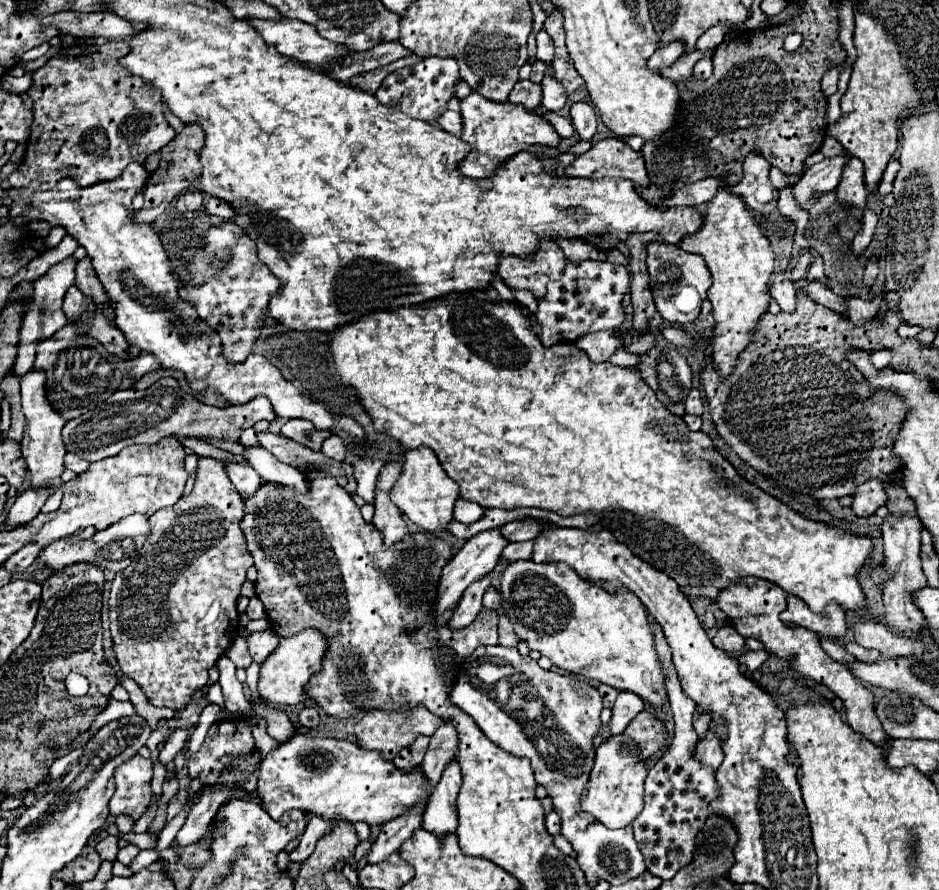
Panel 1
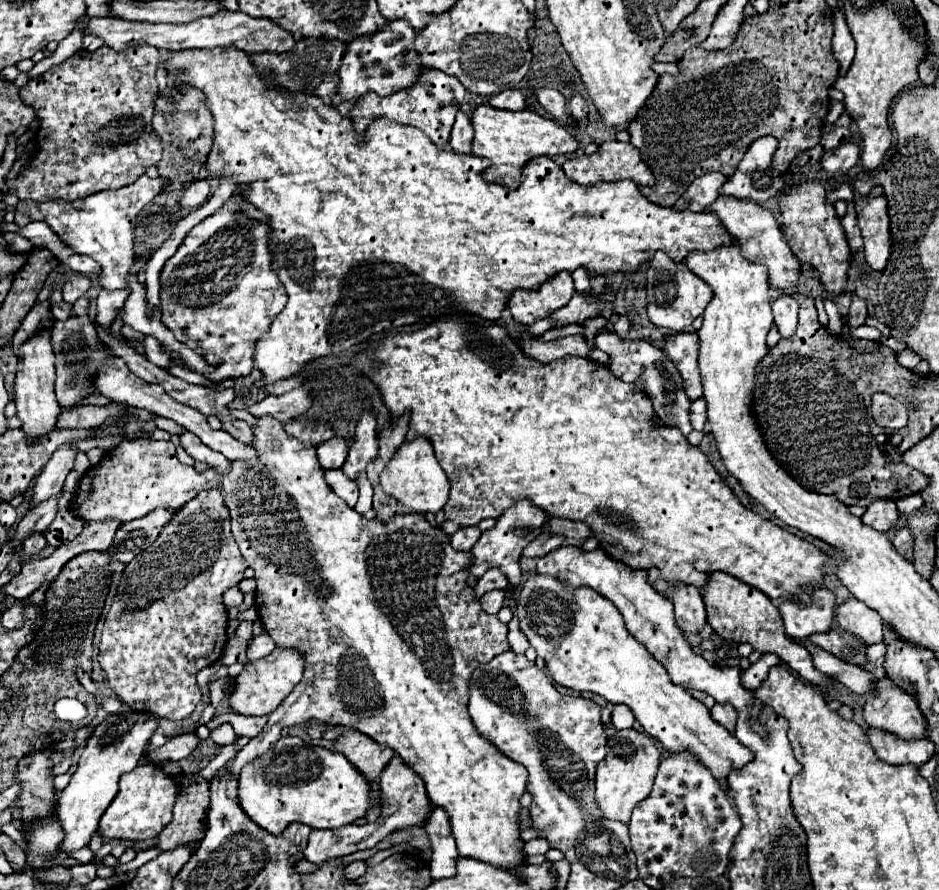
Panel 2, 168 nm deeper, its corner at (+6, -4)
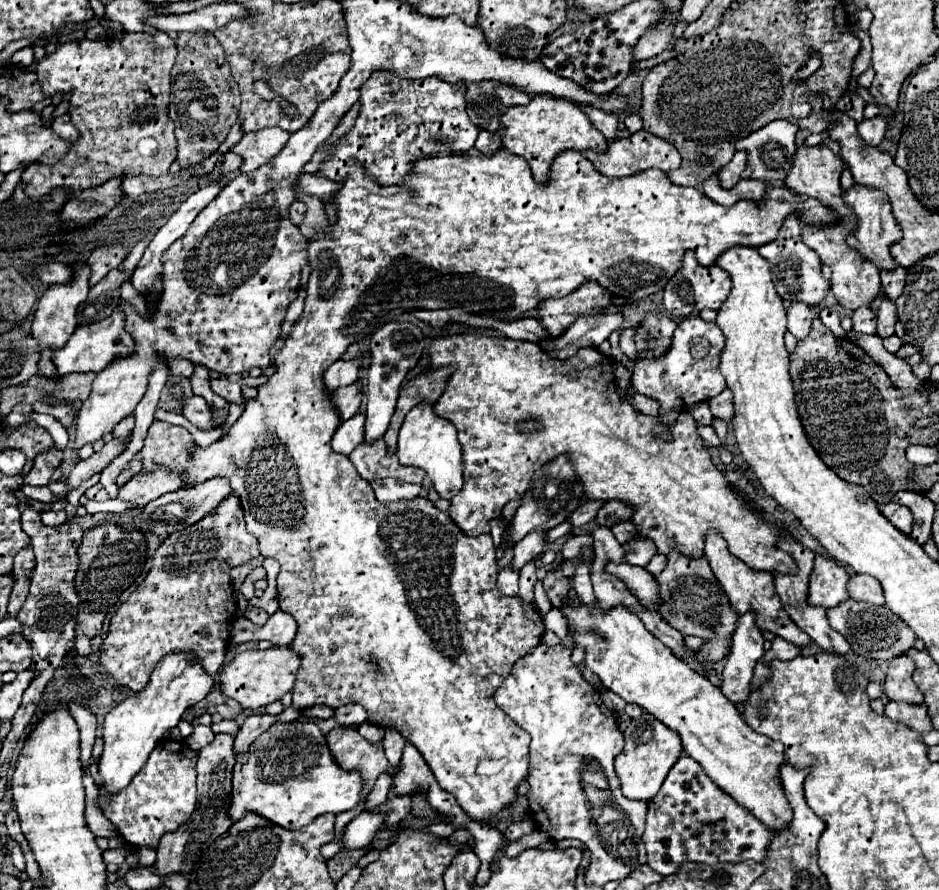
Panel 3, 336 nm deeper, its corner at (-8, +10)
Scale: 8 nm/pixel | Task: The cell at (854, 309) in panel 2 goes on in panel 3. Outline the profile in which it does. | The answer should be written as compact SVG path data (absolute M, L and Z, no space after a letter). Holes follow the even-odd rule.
M862 305L860 309L856 309L852 313L852 321L854 321L854 329L860 333L876 333L876 313L870 305Z

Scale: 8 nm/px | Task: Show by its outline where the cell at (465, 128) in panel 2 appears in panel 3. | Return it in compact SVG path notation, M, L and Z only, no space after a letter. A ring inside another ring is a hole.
M480 129L480 133L478 133L478 139L476 139L474 147L476 147L480 153L484 153L484 155L490 155L492 151L496 151L496 149L500 149L500 147L502 147L502 145L500 145L500 137L502 137L502 131L498 131L498 133L492 133L492 131Z

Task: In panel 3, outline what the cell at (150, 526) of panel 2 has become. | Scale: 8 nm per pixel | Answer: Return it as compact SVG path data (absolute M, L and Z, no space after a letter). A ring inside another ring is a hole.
M214 477L214 479L208 479L200 485L194 485L194 487L188 487L188 489L178 489L174 493L166 493L162 497L158 497L156 501L150 501L144 509L142 509L142 519L148 523L148 531L154 533L154 535L160 535L164 537L166 533L172 533L172 531L180 531L180 529L186 529L188 525L196 523L198 519L202 519L206 513L212 513L216 509L216 505L228 497L228 493L232 493L230 489L230 483L226 479L220 479L220 477Z

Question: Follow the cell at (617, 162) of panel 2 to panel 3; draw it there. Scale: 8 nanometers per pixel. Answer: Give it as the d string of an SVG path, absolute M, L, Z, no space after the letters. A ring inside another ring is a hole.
M638 131L626 139L616 139L608 145L608 149L604 153L596 153L596 151L584 151L586 159L592 161L592 165L608 177L626 177L632 173L640 173L644 169L656 167L662 171L672 171L680 167L680 153L676 151L676 147L672 147L672 143L648 133L648 131Z

